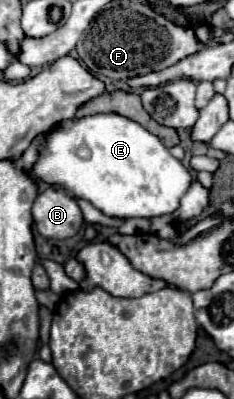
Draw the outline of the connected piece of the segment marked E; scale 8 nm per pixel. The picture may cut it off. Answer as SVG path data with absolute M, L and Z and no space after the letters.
M94 114L62 120L60 124L56 124L56 128L46 134L44 142L38 148L38 160L32 166L32 176L42 184L60 186L72 198L88 200L106 216L116 218L154 218L172 214L192 182L188 168L184 168L182 162L168 152L158 136L150 134L146 128L120 114Z

